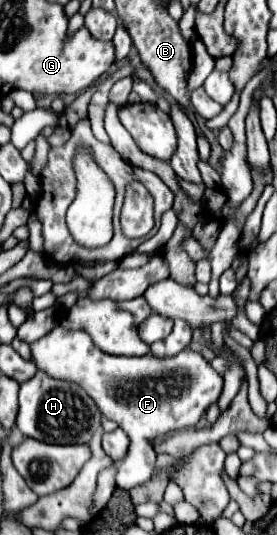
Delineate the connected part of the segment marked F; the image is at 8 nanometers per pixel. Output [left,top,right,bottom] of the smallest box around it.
[29,325,223,489]

